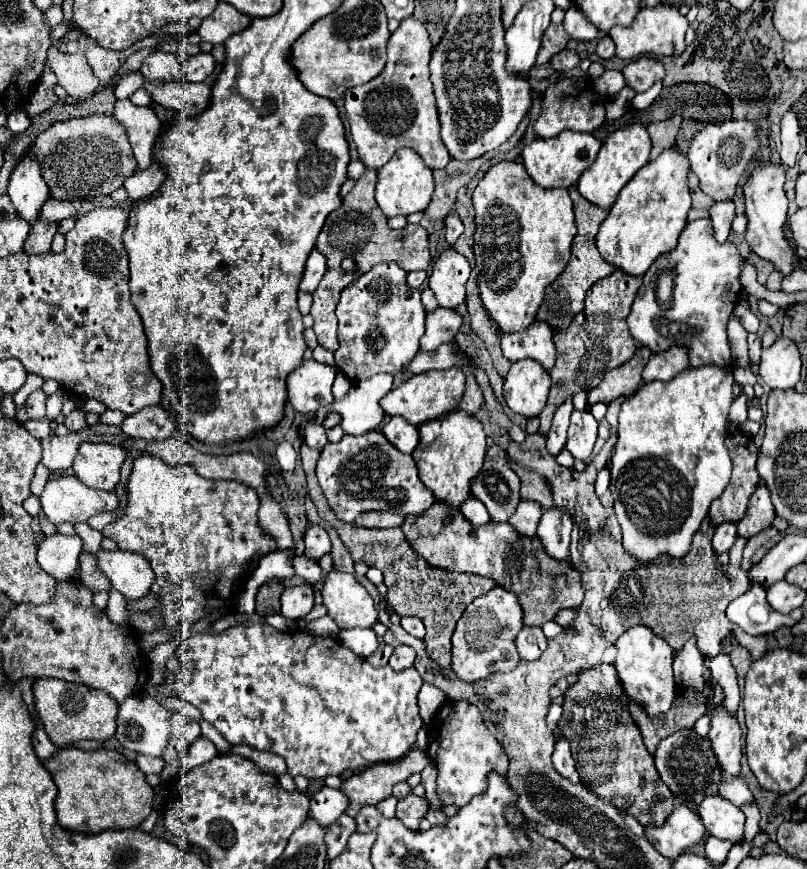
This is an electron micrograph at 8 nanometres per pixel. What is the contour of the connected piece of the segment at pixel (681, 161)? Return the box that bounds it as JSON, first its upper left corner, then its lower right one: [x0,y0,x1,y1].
[596,148,690,276]

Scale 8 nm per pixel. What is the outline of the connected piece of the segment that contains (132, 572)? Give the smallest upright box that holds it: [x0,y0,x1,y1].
[94,550,154,600]

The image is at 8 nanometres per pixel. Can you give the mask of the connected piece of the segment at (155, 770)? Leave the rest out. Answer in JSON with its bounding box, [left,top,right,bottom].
[136,756,166,774]

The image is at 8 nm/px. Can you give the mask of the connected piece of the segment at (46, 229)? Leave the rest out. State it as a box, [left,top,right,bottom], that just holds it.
[24,220,58,254]

